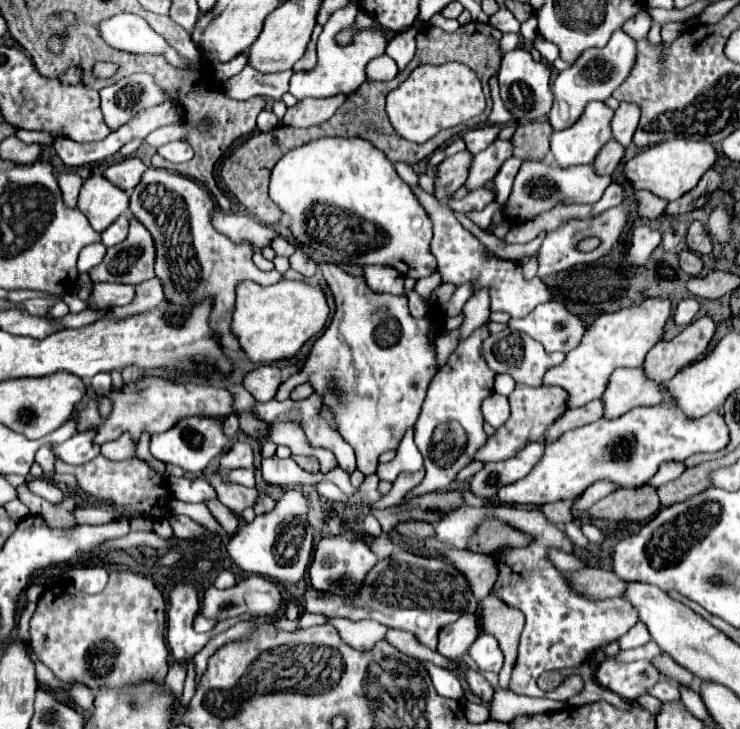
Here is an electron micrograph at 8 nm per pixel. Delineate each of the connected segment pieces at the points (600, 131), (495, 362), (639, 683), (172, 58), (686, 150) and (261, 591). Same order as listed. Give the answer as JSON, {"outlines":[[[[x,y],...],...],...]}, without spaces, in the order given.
{"outlines":[[[[591,102],[585,108],[585,114],[569,128],[551,134],[551,154],[561,168],[579,166],[579,164],[593,164],[599,150],[611,140],[611,120],[615,110],[611,110],[605,102]]],[[[503,330],[499,334],[491,334],[485,342],[483,342],[483,356],[489,364],[489,368],[497,374],[509,374],[517,384],[527,384],[527,386],[541,386],[543,384],[543,376],[545,370],[559,366],[565,360],[563,352],[557,354],[545,354],[543,346],[539,342],[535,342],[533,338],[529,338],[525,332],[517,332],[517,330]]],[[[605,658],[595,668],[595,680],[601,682],[607,690],[619,694],[625,700],[633,700],[647,692],[649,686],[653,686],[659,680],[657,670],[651,666],[651,662],[639,660],[639,662],[619,662],[613,658]]],[[[117,14],[99,26],[105,42],[117,50],[135,54],[165,54],[173,66],[189,66],[153,28],[135,14]]],[[[667,140],[655,144],[625,164],[625,176],[635,190],[649,190],[659,198],[677,200],[697,186],[701,176],[717,162],[717,150],[709,142],[695,140]]],[[[249,576],[227,590],[217,590],[215,586],[207,588],[201,612],[207,618],[227,620],[239,614],[273,616],[281,606],[283,596],[271,580],[265,580],[261,576]]]]}

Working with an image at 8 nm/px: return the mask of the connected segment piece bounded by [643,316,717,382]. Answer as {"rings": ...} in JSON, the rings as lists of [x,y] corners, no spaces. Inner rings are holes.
{"rings":[[[709,316],[693,320],[673,340],[659,342],[647,354],[643,364],[645,374],[649,374],[657,382],[671,380],[679,370],[693,364],[695,358],[699,358],[707,350],[715,330],[717,326]]]}

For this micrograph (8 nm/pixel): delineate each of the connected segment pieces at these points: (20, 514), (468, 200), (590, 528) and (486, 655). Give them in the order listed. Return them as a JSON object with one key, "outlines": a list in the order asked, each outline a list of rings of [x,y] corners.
{"outlines":[[[[17,498],[11,500],[11,502],[7,502],[5,504],[5,510],[8,516],[15,522],[19,522],[21,518],[25,518],[27,514],[30,514],[29,510],[23,506],[23,502],[19,502]]],[[[477,188],[477,190],[473,190],[473,192],[469,192],[465,198],[461,198],[461,200],[453,200],[453,198],[449,198],[449,208],[453,210],[453,212],[469,212],[469,210],[483,210],[489,202],[493,202],[495,200],[495,196],[489,192],[489,190],[485,190],[485,188]]],[[[583,522],[583,524],[581,524],[581,530],[583,530],[583,534],[587,536],[589,542],[601,544],[601,542],[605,540],[605,534],[603,534],[597,526],[593,526],[593,524],[589,524],[589,522]]],[[[487,632],[479,634],[479,638],[469,648],[469,654],[475,660],[475,664],[479,666],[479,670],[499,672],[503,666],[503,654],[501,654],[501,648],[497,644],[497,638],[493,638]]]]}

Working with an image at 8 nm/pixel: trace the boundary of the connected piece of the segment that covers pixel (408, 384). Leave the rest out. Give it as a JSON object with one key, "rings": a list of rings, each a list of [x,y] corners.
{"rings":[[[319,262],[319,270],[335,296],[335,304],[337,304],[335,316],[329,328],[323,332],[323,336],[313,344],[301,372],[285,380],[279,386],[275,398],[285,400],[289,398],[295,386],[309,382],[315,394],[321,396],[323,406],[327,406],[333,412],[337,430],[353,446],[357,468],[363,474],[373,474],[377,466],[377,458],[383,452],[399,448],[403,434],[413,426],[413,422],[421,412],[421,404],[429,388],[429,382],[439,372],[435,344],[429,338],[429,332],[435,328],[433,322],[437,322],[437,318],[433,312],[427,312],[425,318],[413,318],[409,314],[407,296],[373,292],[363,276],[351,276],[335,262]]]}

